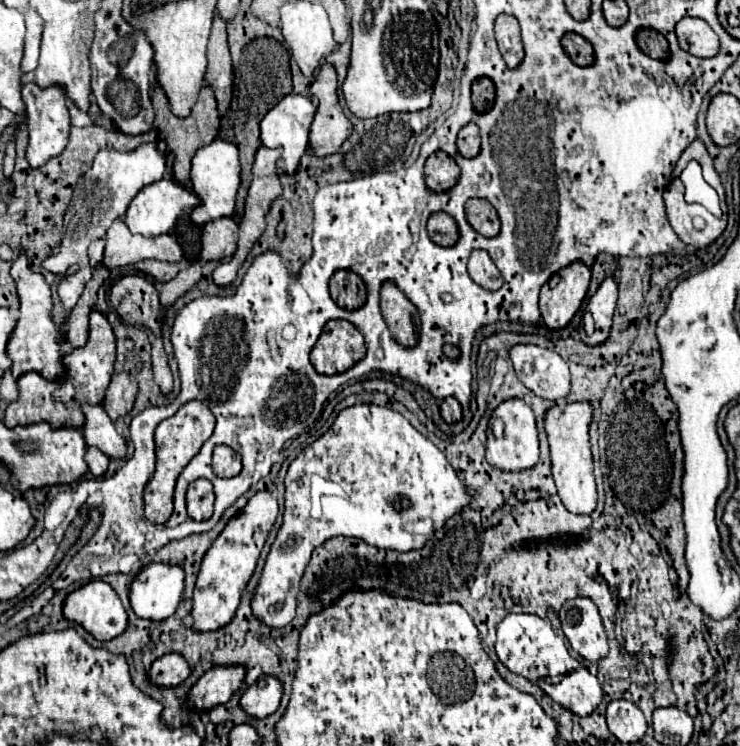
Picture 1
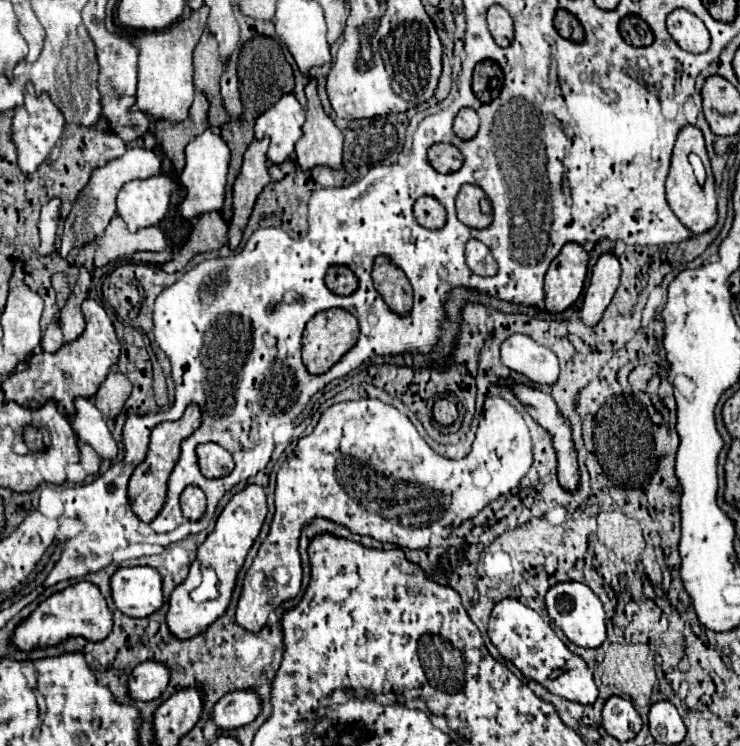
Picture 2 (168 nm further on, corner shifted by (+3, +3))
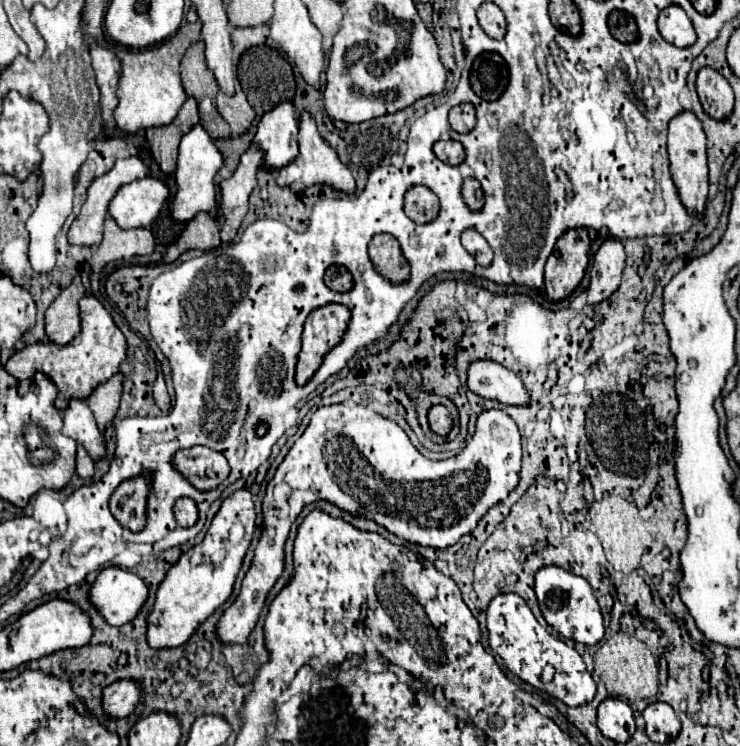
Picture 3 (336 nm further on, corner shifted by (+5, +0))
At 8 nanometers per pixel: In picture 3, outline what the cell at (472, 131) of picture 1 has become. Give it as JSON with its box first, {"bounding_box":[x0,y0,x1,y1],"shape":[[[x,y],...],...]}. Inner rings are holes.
{"bounding_box":[448,103,476,133],"shape":[[[462,103],[462,105],[456,105],[452,107],[450,115],[448,115],[448,121],[450,121],[450,127],[458,133],[468,133],[474,129],[476,125],[476,111],[474,111],[474,105],[472,103]]]}

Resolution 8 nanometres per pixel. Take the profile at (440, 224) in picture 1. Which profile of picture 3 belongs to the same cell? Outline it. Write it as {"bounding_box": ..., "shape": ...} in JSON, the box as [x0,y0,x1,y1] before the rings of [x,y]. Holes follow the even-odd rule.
{"bounding_box":[404,185,440,223],"shape":[[[414,185],[406,191],[406,195],[404,195],[404,213],[414,223],[428,223],[428,221],[438,217],[438,211],[440,211],[440,203],[428,187]]]}

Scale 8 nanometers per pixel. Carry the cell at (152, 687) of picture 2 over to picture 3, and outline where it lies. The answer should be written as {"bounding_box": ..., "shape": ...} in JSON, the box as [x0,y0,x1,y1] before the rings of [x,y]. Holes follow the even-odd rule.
{"bounding_box":[102,679,140,719],"shape":[[[130,679],[116,681],[104,687],[102,691],[102,707],[110,719],[128,717],[138,703],[140,703],[140,691],[136,683]]]}

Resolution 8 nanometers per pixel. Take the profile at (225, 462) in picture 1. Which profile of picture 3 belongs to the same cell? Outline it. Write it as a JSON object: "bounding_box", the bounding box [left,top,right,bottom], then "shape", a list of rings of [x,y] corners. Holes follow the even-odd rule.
{"bounding_box":[172,447,230,491],"shape":[[[190,447],[176,451],[172,457],[172,467],[176,467],[176,471],[180,471],[184,479],[188,479],[188,483],[198,491],[216,489],[230,473],[226,457],[208,447]]]}

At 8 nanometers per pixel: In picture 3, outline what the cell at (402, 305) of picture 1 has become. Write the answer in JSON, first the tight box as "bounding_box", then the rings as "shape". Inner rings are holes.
{"bounding_box":[368,233,410,283],"shape":[[[388,233],[374,235],[368,245],[368,253],[370,253],[370,259],[376,265],[376,269],[384,277],[388,277],[392,283],[408,281],[410,265],[402,255],[400,243],[396,237],[392,237]]]}

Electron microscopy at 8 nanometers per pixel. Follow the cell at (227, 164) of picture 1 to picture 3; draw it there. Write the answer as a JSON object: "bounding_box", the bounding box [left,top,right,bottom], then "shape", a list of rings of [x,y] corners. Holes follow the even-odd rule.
{"bounding_box":[170,125,222,221],"shape":[[[202,125],[192,127],[182,141],[178,151],[178,167],[176,167],[176,185],[178,193],[170,205],[172,217],[176,221],[190,221],[198,211],[212,211],[216,207],[216,189],[214,189],[214,175],[222,167],[222,155],[216,149],[210,135],[204,131]]]}

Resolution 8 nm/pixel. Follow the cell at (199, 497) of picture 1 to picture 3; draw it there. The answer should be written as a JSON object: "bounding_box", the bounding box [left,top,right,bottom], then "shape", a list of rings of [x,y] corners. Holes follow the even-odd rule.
{"bounding_box":[174,499,198,527],"shape":[[[178,499],[174,505],[174,517],[180,527],[192,527],[198,521],[198,509],[192,499]]]}

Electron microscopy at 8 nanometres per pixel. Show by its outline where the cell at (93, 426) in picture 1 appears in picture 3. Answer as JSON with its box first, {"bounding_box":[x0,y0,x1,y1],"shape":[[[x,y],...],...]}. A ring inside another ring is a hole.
{"bounding_box":[62,399,106,461],"shape":[[[70,399],[68,409],[64,409],[64,413],[62,413],[62,421],[64,421],[62,433],[66,437],[72,437],[76,443],[80,443],[94,461],[102,459],[106,455],[104,437],[98,431],[94,415],[88,409],[86,401]]]}

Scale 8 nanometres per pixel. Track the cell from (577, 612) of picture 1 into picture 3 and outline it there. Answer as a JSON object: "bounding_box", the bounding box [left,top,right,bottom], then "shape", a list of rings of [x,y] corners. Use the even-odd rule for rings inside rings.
{"bounding_box":[534,565,604,645],"shape":[[[544,565],[534,575],[534,591],[544,619],[564,637],[584,645],[596,645],[604,637],[604,619],[600,605],[592,593],[590,583],[584,577],[578,577],[558,565]]]}

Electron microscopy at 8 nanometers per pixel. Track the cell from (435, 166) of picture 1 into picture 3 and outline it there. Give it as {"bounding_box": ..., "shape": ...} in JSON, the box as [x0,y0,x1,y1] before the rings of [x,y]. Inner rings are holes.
{"bounding_box":[434,141,464,165],"shape":[[[438,141],[434,143],[434,153],[440,161],[448,163],[448,165],[460,165],[464,161],[464,147],[460,141]]]}

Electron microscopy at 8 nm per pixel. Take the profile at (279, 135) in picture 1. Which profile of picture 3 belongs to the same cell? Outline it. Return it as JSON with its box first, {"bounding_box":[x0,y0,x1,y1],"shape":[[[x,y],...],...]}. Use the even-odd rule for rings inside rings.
{"bounding_box":[254,103,298,169],"shape":[[[280,103],[268,111],[254,135],[254,145],[264,151],[264,165],[268,169],[282,169],[298,155],[298,121],[292,103]]]}

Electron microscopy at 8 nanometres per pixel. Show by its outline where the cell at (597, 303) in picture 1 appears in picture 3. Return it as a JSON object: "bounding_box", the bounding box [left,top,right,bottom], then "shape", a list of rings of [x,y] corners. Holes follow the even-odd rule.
{"bounding_box":[588,239,626,303],"shape":[[[606,239],[598,253],[594,255],[594,265],[590,273],[590,293],[588,293],[588,303],[600,303],[608,299],[620,285],[620,277],[624,271],[626,253],[624,253],[624,243],[618,239]]]}

